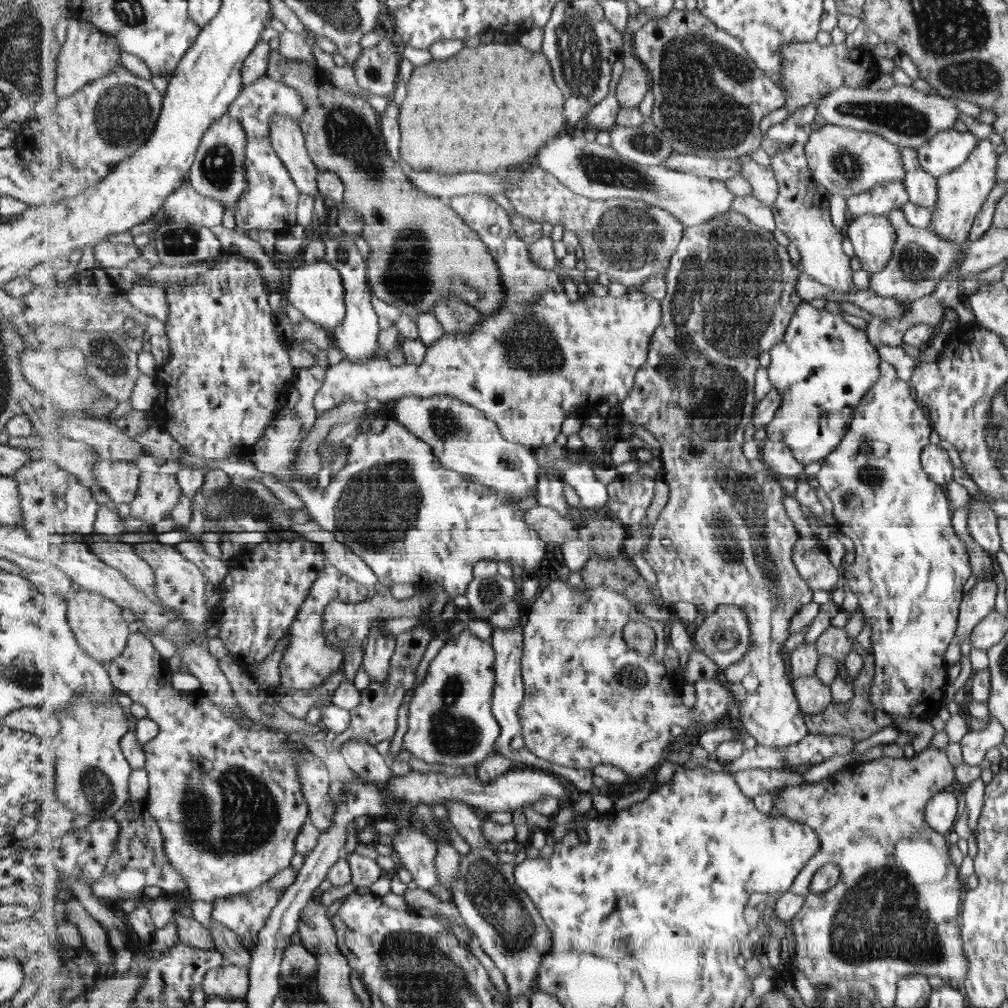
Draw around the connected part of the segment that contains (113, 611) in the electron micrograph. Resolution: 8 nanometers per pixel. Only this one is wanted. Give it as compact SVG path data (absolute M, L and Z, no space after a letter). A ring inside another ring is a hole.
M74 587L68 600L68 620L79 644L91 657L101 661L108 666L111 661L117 659L129 642L129 624L123 618L123 609L115 604L115 601L108 599L99 592L90 591L81 587Z

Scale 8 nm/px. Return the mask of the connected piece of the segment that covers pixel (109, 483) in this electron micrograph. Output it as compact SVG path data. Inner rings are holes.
M102 455L95 464L95 477L115 503L128 505L141 487L141 469L127 460L111 460Z

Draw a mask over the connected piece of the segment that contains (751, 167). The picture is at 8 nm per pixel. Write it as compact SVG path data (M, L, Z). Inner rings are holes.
M743 154L737 159L741 164L741 176L745 177L753 185L754 196L764 204L772 207L780 192L780 186L772 167L757 164L751 158L751 154Z

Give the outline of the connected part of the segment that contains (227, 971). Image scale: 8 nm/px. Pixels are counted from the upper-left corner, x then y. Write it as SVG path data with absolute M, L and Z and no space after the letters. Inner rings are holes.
M230 965L211 969L202 985L208 995L244 1000L250 989L250 968Z

